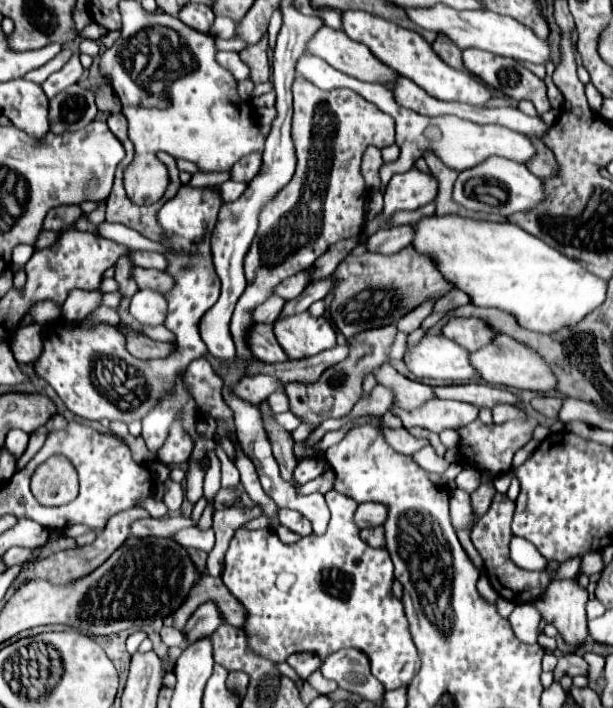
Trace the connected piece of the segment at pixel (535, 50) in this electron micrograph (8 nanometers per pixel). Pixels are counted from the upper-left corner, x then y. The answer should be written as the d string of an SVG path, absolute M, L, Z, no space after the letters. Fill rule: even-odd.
M431 7L425 11L407 11L409 19L417 23L419 27L425 27L435 33L443 33L457 43L461 49L477 47L483 51L491 51L493 55L511 57L521 63L533 63L533 65L547 65L551 61L551 41L541 39L535 35L535 31L513 17L505 17L493 11L453 11L451 7Z

